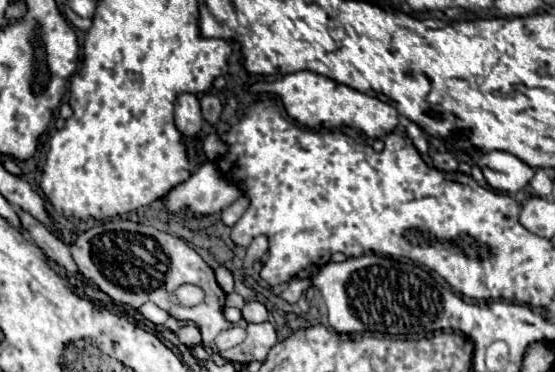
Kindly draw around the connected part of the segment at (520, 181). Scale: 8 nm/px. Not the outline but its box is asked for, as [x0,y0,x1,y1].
[479,152,535,192]

